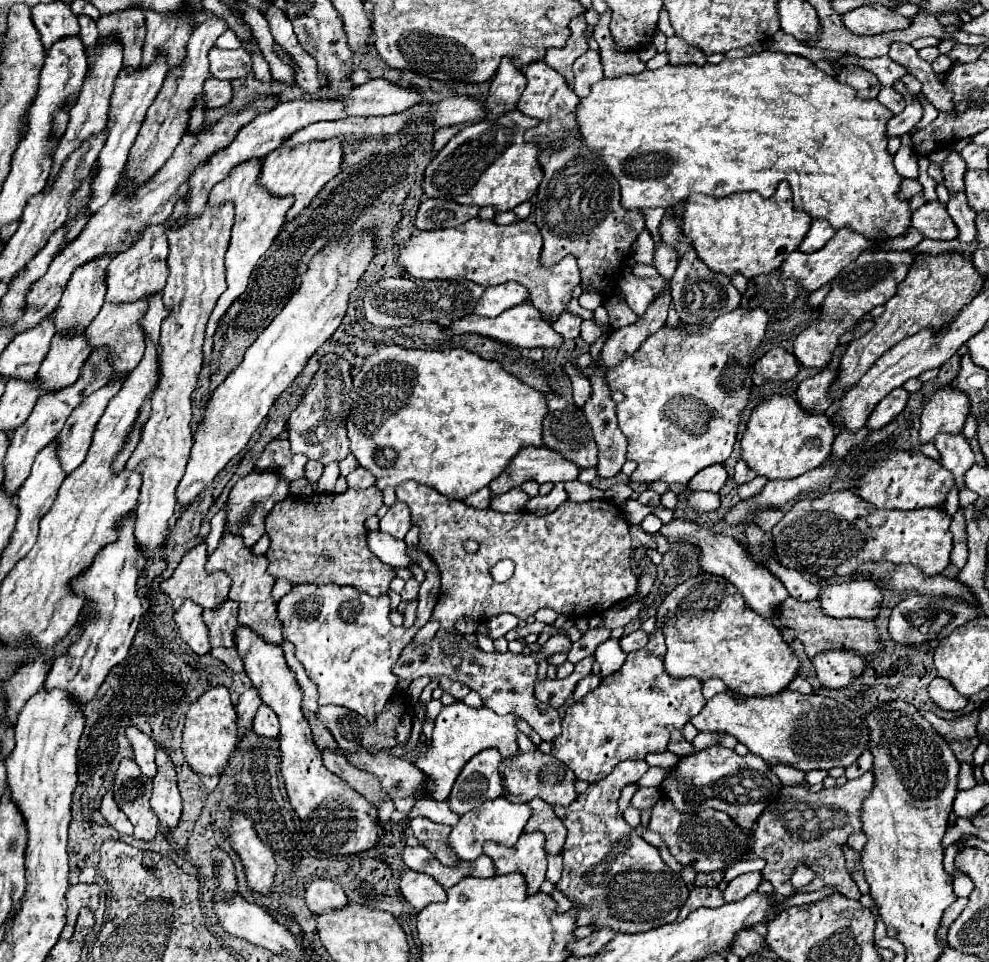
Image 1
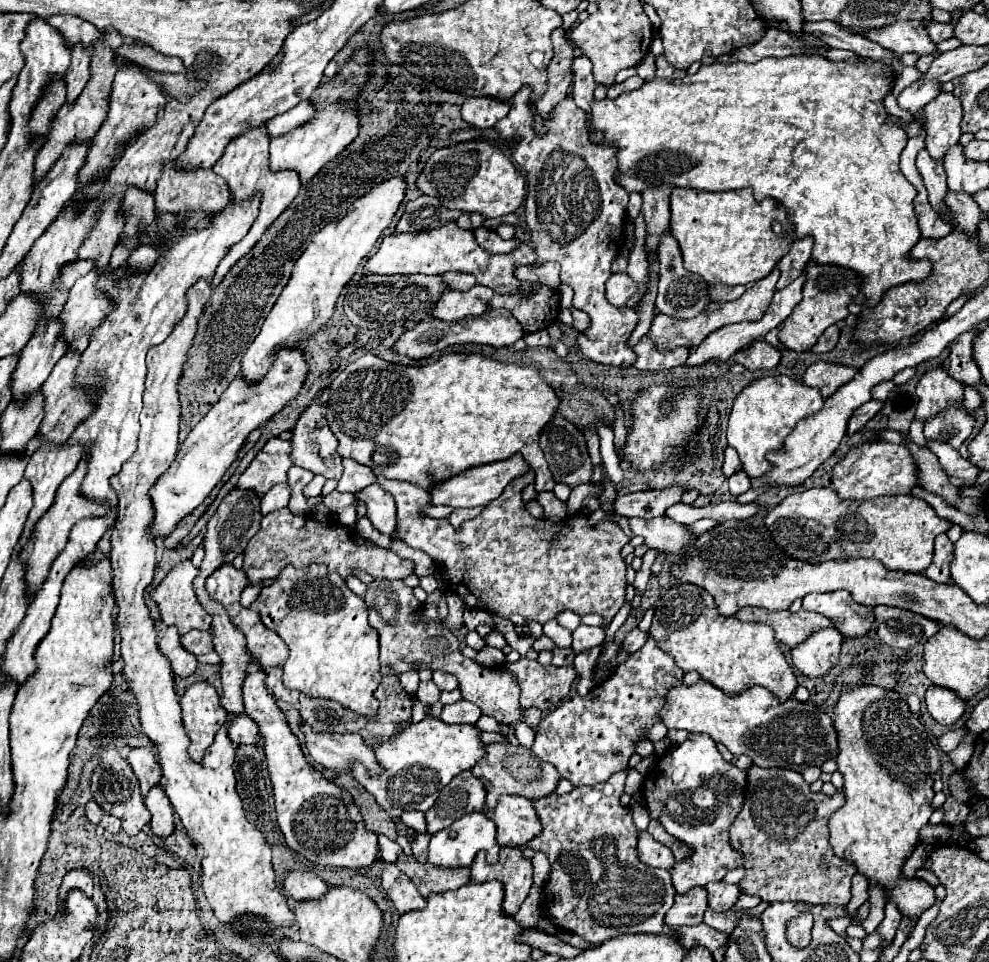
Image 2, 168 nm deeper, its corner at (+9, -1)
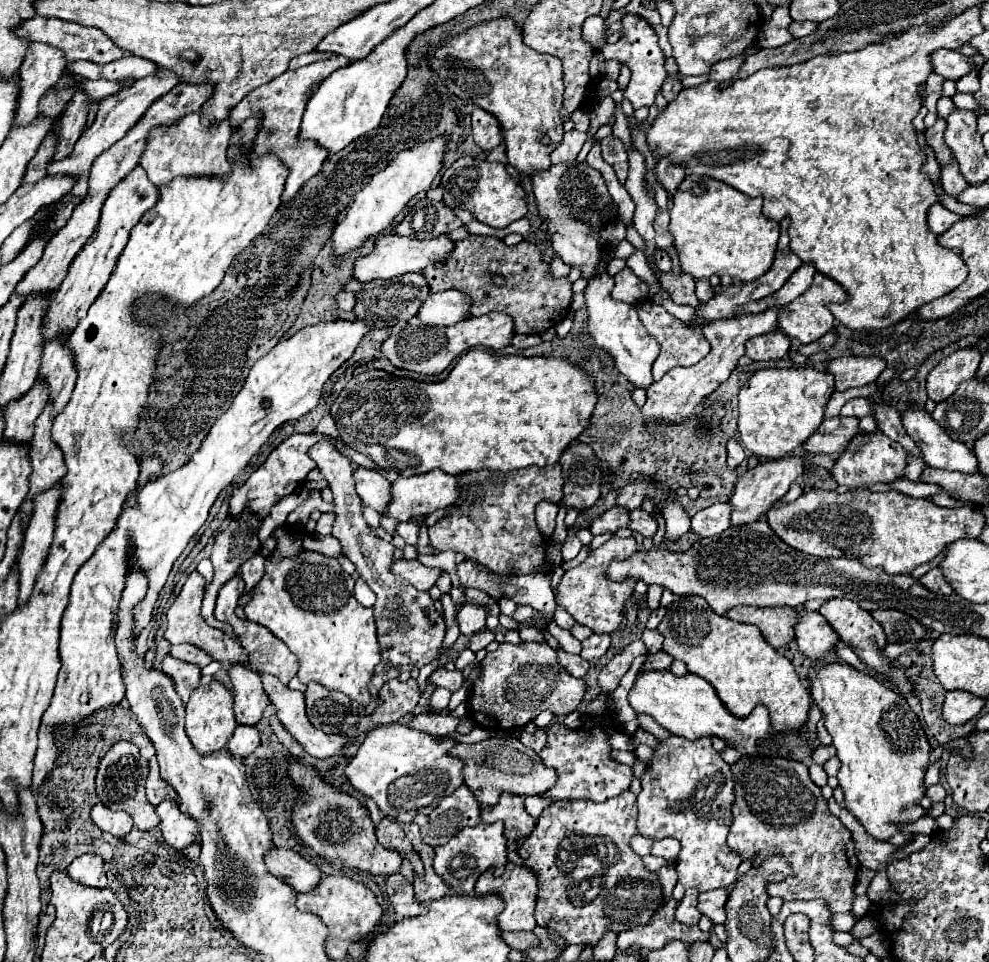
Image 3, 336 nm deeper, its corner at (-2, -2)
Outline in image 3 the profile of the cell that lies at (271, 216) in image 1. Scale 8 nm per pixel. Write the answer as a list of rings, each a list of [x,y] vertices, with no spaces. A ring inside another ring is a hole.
[[[335,57],[335,59],[327,59],[327,61],[317,61],[305,67],[299,67],[295,71],[285,71],[283,75],[279,75],[277,79],[257,87],[257,91],[251,91],[249,97],[241,99],[241,103],[237,103],[237,107],[233,107],[233,111],[229,113],[229,123],[233,125],[233,131],[237,131],[237,127],[247,121],[249,117],[257,117],[259,119],[259,131],[251,143],[251,147],[245,145],[235,145],[229,143],[227,147],[227,159],[229,163],[235,163],[239,167],[249,167],[249,155],[277,155],[277,159],[281,159],[281,163],[289,169],[287,175],[287,183],[285,183],[285,191],[281,195],[281,205],[289,205],[301,191],[301,187],[319,173],[327,151],[311,141],[297,141],[297,133],[299,133],[299,125],[301,125],[301,117],[311,93],[311,87],[321,83],[327,75],[331,75],[335,69],[343,67],[351,63],[351,59],[347,57]]]

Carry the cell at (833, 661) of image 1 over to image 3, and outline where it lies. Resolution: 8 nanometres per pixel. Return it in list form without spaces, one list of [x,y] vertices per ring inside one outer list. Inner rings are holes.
[[[795,607],[795,609],[801,615],[799,623],[795,625],[795,633],[797,633],[795,641],[799,645],[799,651],[813,661],[823,659],[839,643],[837,633],[829,629],[829,623],[825,623],[825,617],[819,615],[817,611],[807,611],[803,607]]]

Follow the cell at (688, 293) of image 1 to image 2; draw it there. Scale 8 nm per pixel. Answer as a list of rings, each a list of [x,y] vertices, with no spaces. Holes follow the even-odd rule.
[[[664,232],[660,236],[658,258],[660,258],[660,282],[658,282],[656,310],[662,312],[662,314],[666,314],[666,316],[672,316],[672,318],[694,318],[702,310],[706,310],[706,306],[710,304],[708,290],[706,290],[708,284],[702,278],[698,278],[698,274],[690,274],[682,266],[682,254],[678,250],[678,242],[668,232]]]

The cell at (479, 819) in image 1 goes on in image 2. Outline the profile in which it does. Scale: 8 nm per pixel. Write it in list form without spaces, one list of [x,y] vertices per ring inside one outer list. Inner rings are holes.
[[[474,812],[466,814],[460,820],[456,820],[450,828],[434,834],[430,838],[430,848],[428,848],[428,864],[440,866],[440,868],[468,868],[474,860],[474,856],[486,850],[488,854],[494,854],[500,850],[496,842],[496,826],[490,818],[486,818],[484,812]]]

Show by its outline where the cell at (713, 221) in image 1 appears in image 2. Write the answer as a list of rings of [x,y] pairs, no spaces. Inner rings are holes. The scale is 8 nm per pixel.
[[[674,188],[670,194],[670,234],[680,244],[684,268],[688,272],[702,276],[706,282],[720,282],[728,286],[736,286],[736,284],[746,286],[762,280],[772,272],[772,268],[778,264],[778,260],[786,254],[788,246],[792,244],[790,222],[782,206],[778,206],[778,202],[774,202],[772,198],[756,202],[750,188],[732,190],[732,192],[704,192],[692,188]],[[774,220],[778,220],[784,226],[784,238],[772,232]]]

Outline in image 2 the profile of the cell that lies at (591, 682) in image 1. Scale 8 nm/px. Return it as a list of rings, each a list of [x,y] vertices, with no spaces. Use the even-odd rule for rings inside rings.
[[[594,646],[590,650],[584,650],[584,652],[576,654],[576,658],[574,658],[574,668],[580,676],[580,682],[576,686],[580,696],[586,696],[594,688],[592,674],[594,674],[594,666],[596,666],[596,660],[598,660],[600,652],[602,652],[602,646]]]

